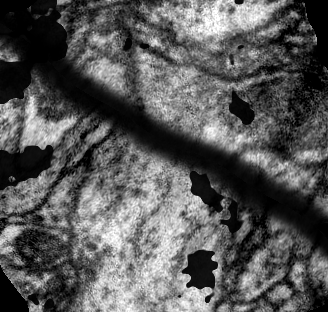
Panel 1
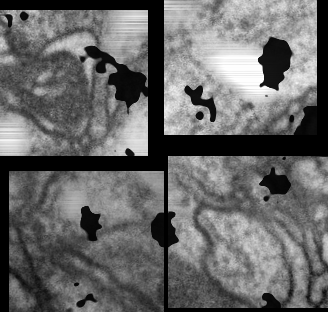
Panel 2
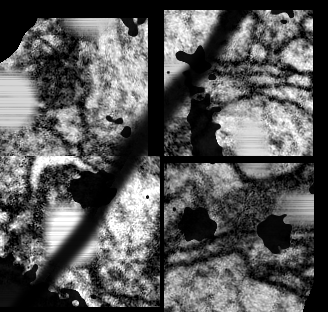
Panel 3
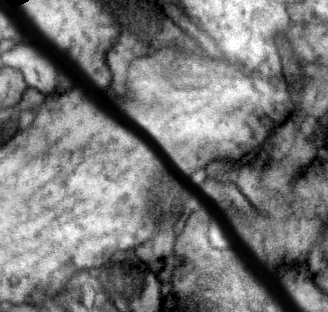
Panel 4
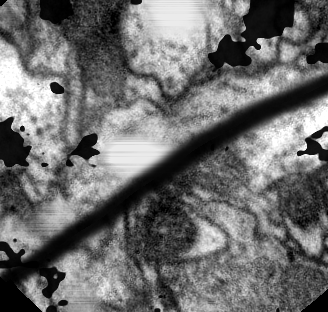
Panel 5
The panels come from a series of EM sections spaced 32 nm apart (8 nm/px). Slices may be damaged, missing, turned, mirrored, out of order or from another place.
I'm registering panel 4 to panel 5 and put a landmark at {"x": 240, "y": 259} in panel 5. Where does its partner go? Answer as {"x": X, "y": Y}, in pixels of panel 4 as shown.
{"x": 218, "y": 262}

